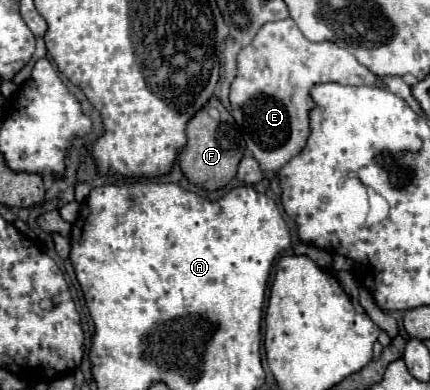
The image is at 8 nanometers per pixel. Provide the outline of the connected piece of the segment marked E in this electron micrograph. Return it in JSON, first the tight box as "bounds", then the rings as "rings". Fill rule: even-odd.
{"bounds":[230,18,384,178],"rings":[[[284,18],[278,22],[268,22],[260,28],[256,38],[238,54],[238,74],[230,86],[230,104],[232,116],[244,134],[246,150],[258,160],[266,178],[274,178],[278,170],[290,162],[304,146],[310,136],[310,110],[314,108],[314,100],[310,96],[310,88],[320,82],[338,82],[338,84],[366,84],[366,86],[384,86],[380,76],[362,66],[348,50],[332,44],[332,42],[310,42],[298,30],[292,18]]]}

